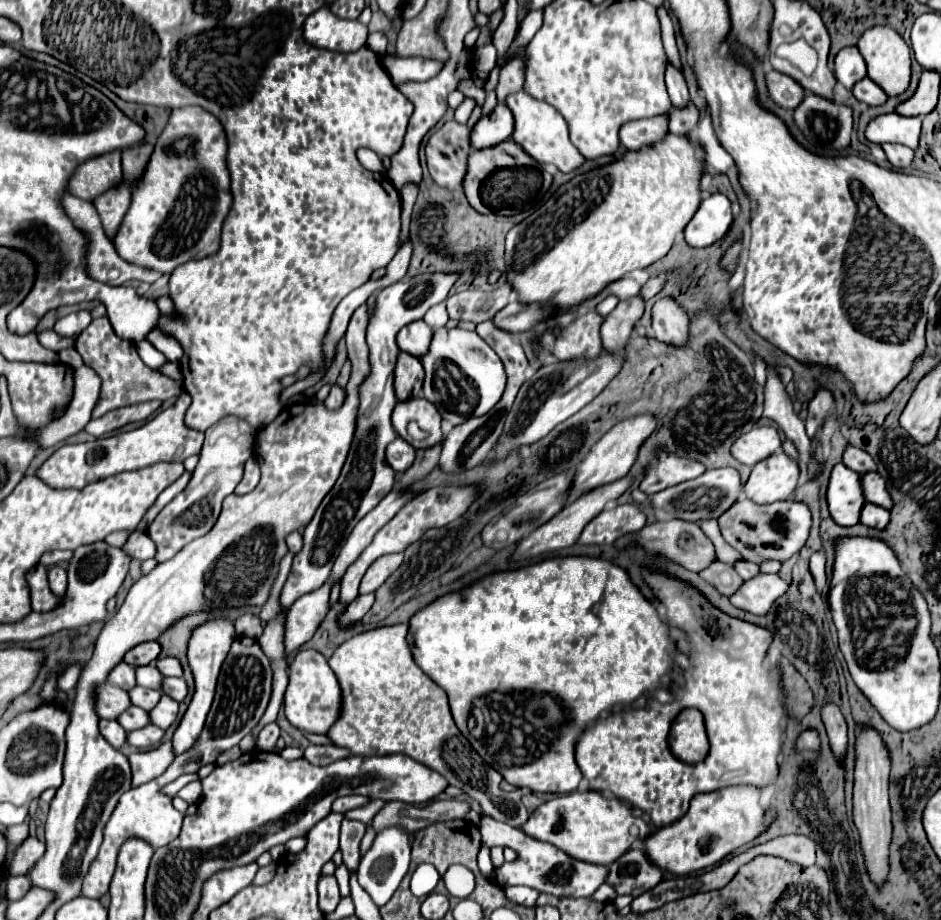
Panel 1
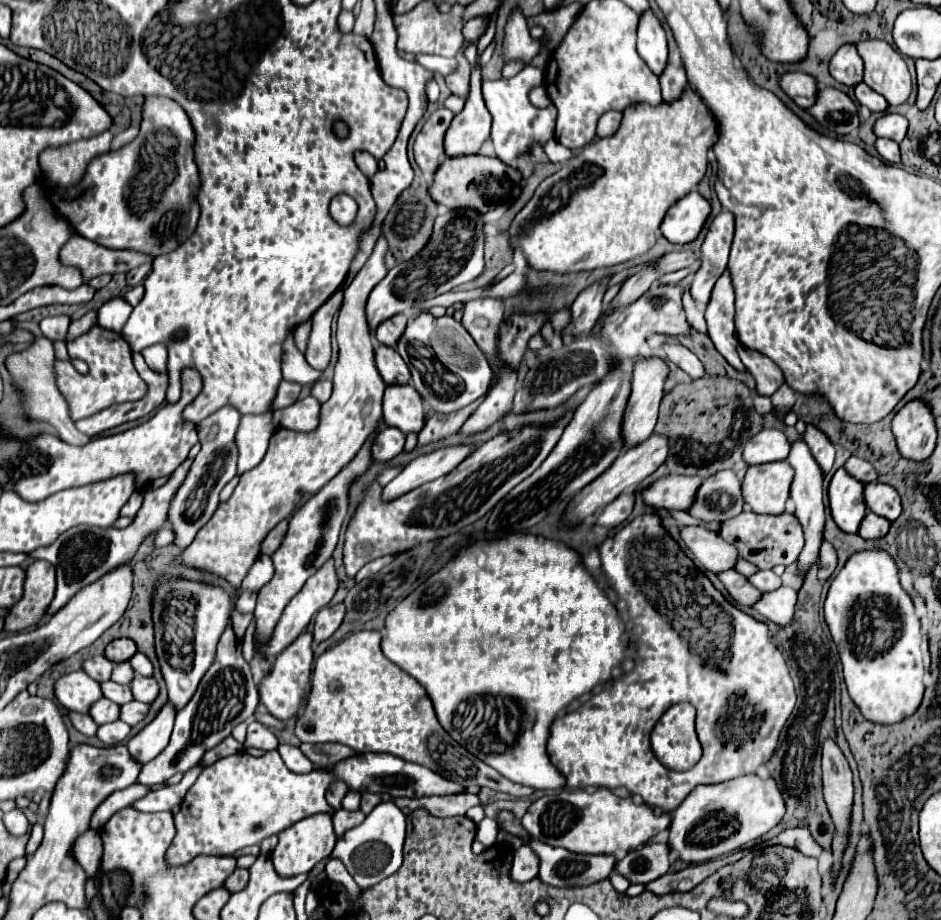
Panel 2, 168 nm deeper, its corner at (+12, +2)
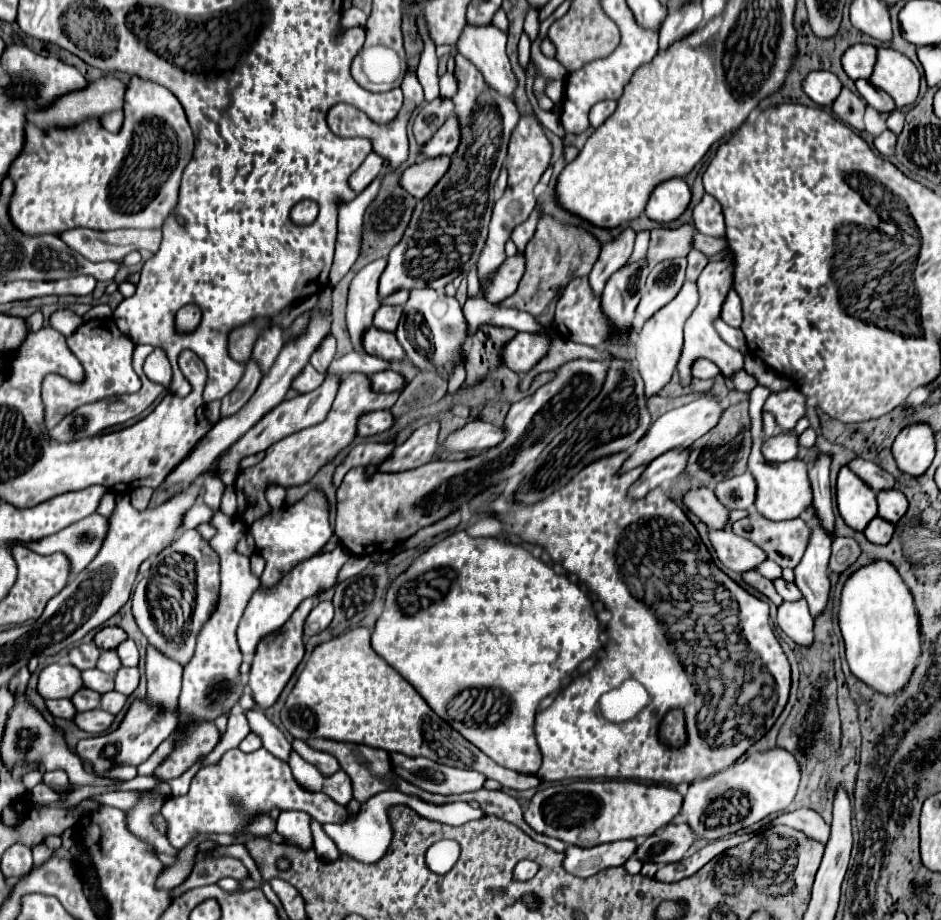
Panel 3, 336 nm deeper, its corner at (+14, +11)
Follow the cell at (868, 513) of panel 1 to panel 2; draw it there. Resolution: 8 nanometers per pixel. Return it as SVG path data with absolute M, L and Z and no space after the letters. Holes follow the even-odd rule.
M868 510L868 516L864 516L862 524L860 524L860 530L858 534L862 538L870 538L870 540L876 540L876 538L882 538L890 528L890 520L884 520L882 516L876 516L874 512Z

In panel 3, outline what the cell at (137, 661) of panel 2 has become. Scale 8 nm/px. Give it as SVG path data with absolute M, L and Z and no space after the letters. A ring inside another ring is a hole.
M130 639L122 641L122 645L116 647L116 653L118 653L122 665L126 665L126 667L136 667L138 665L138 649Z

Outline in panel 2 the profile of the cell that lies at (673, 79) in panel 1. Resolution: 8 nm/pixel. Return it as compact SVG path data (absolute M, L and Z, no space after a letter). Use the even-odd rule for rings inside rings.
M652 12L640 16L638 54L656 76L662 76L668 62L668 44L666 44L666 32Z

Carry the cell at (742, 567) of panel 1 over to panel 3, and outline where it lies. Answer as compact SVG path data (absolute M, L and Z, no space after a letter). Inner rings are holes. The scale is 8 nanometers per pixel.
M776 579L774 587L782 595L784 601L798 601L798 599L802 599L802 593L800 593L800 589L794 583L788 583L784 579Z

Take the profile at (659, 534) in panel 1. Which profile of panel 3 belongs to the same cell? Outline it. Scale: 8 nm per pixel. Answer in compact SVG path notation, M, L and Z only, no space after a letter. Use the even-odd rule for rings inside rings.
M730 529L726 531L710 531L710 541L718 553L718 559L736 573L754 571L768 555L748 539L734 535Z

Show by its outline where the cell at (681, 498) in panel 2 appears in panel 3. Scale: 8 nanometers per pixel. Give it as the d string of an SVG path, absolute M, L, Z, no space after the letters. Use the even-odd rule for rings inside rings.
M700 487L690 491L684 497L684 505L696 513L710 529L724 529L730 517L730 509L722 507L722 503L716 499L716 493L710 487Z

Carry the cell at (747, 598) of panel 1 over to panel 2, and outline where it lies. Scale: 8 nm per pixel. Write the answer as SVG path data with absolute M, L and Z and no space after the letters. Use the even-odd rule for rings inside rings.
M780 586L776 588L776 592L762 592L760 600L756 600L752 608L776 624L786 624L794 616L794 604L796 604L796 590Z

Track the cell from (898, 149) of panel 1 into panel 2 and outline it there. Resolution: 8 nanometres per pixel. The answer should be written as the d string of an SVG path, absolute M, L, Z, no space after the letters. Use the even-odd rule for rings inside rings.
M878 138L876 140L876 150L888 164L900 164L900 148L896 142L888 138Z

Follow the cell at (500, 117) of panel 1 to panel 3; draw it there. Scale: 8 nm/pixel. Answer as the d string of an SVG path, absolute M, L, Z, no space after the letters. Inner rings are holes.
M450 117L430 139L430 143L424 143L420 147L420 153L426 157L440 157L440 155L454 155L458 147L458 121Z

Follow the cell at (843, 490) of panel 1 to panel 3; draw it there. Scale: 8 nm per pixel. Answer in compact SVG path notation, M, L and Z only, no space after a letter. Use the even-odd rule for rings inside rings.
M842 467L838 475L836 497L842 519L856 531L864 531L878 515L874 491L870 491L870 487L866 487L866 483L862 483L862 479L858 479L858 475L854 475L848 467Z

